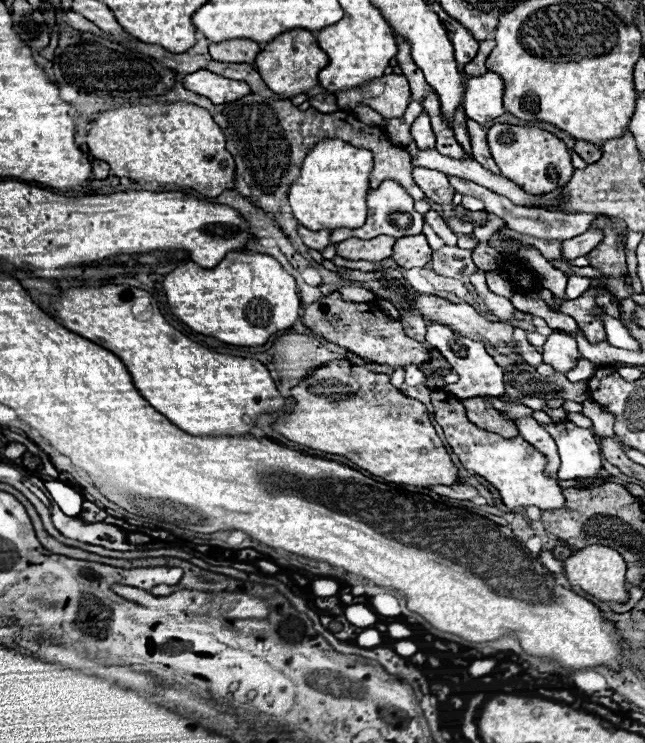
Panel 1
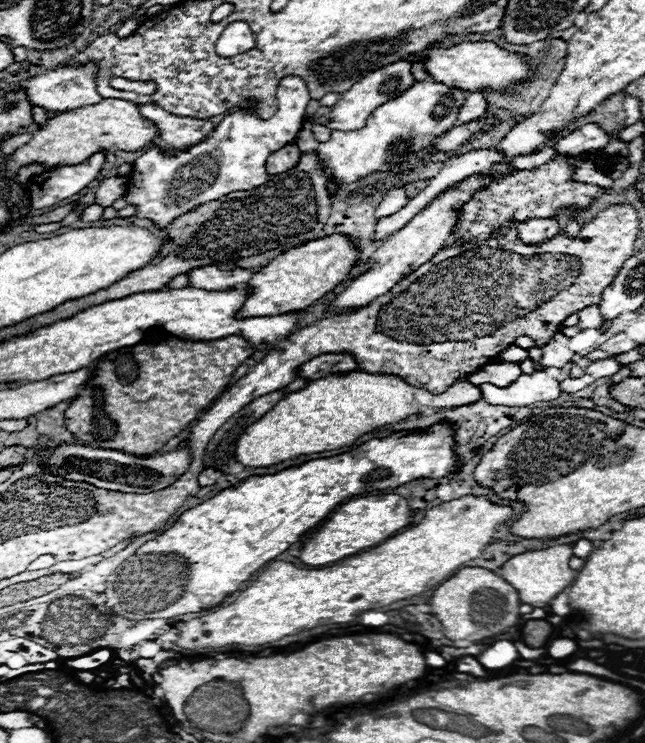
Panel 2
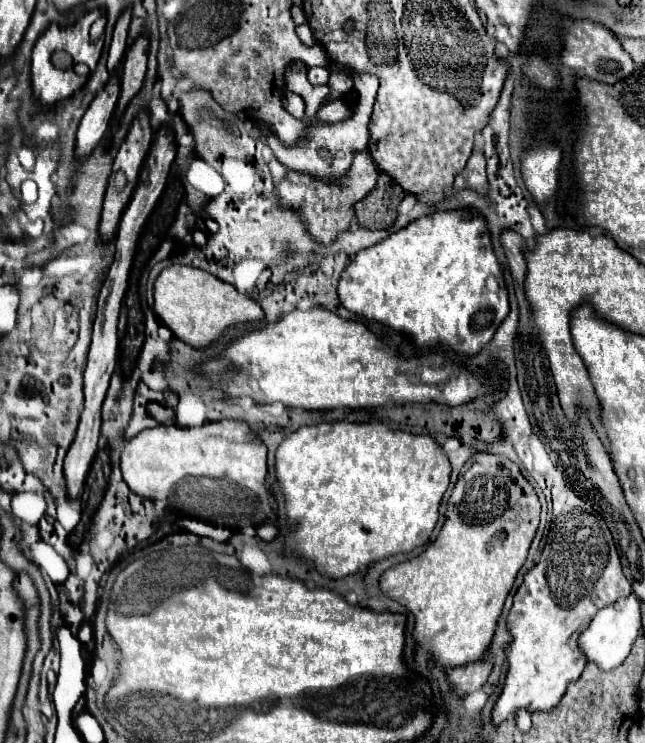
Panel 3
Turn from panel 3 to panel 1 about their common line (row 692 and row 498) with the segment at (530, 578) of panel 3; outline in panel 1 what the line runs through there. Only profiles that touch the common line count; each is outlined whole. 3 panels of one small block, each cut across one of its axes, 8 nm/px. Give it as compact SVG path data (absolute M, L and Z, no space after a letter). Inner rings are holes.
M444 390L432 392L432 406L434 406L434 420L444 428L446 440L452 446L454 454L464 464L464 468L486 478L500 492L502 502L508 508L538 506L540 510L554 510L564 506L564 496L558 486L558 480L544 476L546 456L540 454L522 436L508 440L494 432L486 432L478 428L466 418L466 410L462 402L454 394L448 394Z

